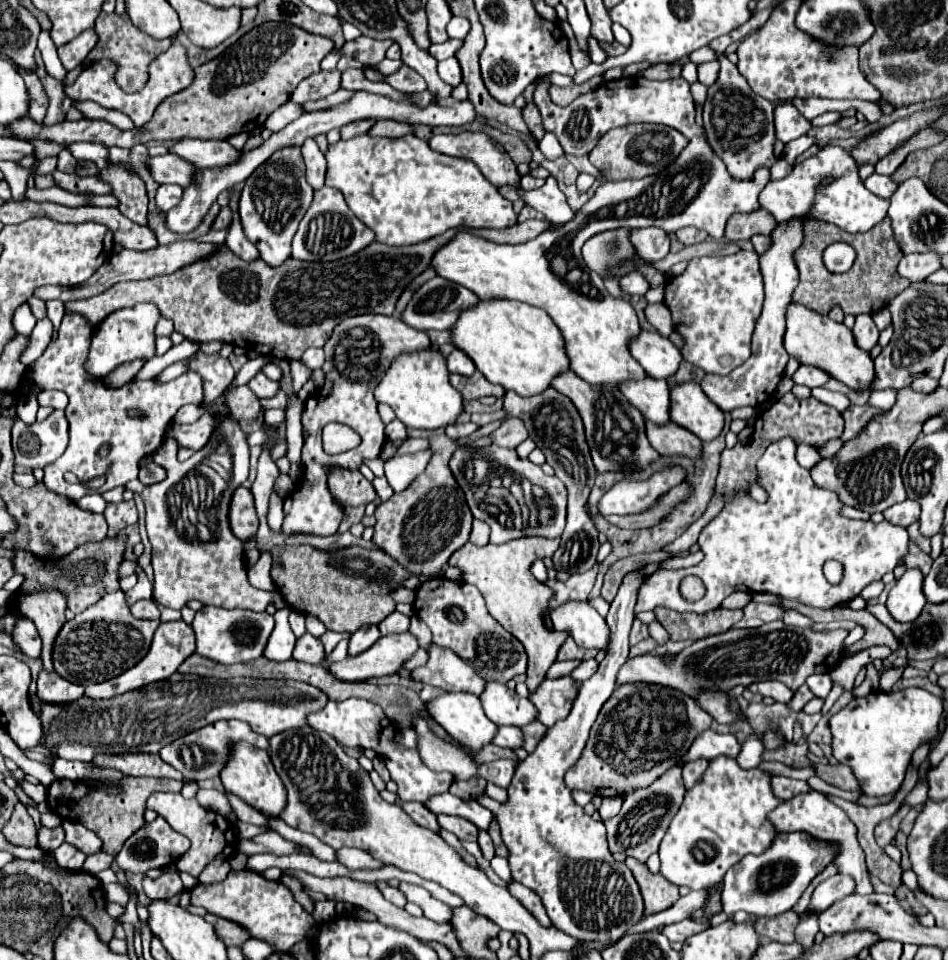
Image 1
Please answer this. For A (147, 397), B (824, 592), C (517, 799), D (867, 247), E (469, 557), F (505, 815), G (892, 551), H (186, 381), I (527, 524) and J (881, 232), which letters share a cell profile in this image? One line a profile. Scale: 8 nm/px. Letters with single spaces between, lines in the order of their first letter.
A H
B G
C F
D J
E
I

